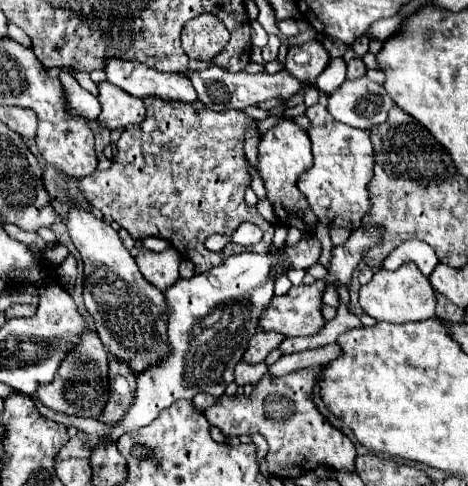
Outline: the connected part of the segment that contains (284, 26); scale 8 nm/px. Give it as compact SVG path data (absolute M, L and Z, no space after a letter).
M286 18L286 20L276 20L276 26L278 26L278 30L280 30L284 36L296 36L296 34L298 34L296 20L292 20L292 18Z

